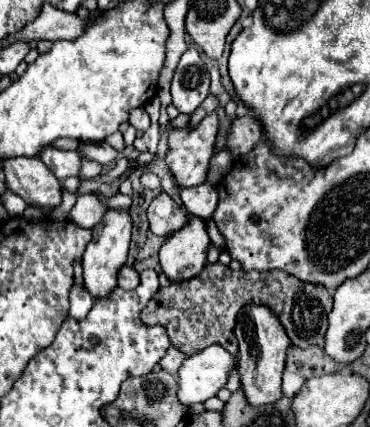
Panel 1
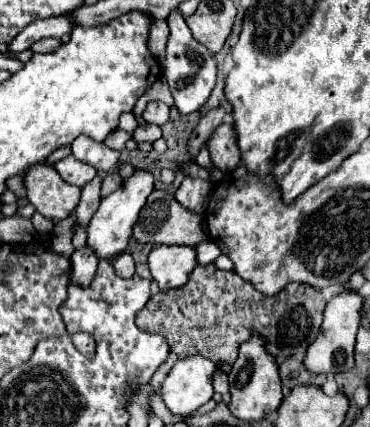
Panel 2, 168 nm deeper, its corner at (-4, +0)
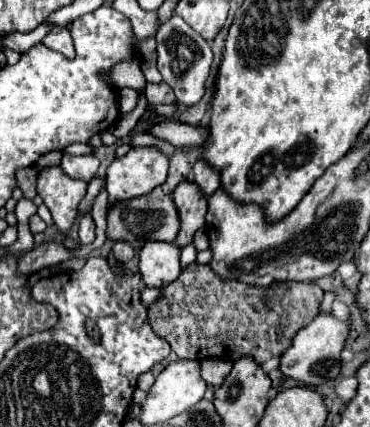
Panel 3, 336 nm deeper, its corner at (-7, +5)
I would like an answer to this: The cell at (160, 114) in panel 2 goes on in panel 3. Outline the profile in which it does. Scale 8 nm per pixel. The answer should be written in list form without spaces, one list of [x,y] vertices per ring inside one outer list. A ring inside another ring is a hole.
[[[147,83],[145,85],[145,97],[153,105],[173,103],[175,101],[175,95],[173,95],[173,91],[167,83]]]

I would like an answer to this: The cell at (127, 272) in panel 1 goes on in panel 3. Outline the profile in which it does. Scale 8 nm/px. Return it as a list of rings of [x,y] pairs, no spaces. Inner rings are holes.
[[[117,241],[113,245],[113,255],[115,255],[115,259],[119,263],[125,263],[125,261],[129,261],[133,257],[133,247],[129,243],[125,243],[125,241]]]

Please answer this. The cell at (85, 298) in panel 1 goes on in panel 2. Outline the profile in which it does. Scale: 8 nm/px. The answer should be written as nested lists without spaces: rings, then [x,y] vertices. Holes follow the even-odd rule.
[[[84,246],[82,250],[76,250],[72,254],[72,282],[76,282],[80,288],[88,288],[92,284],[92,278],[96,276],[96,254]]]

